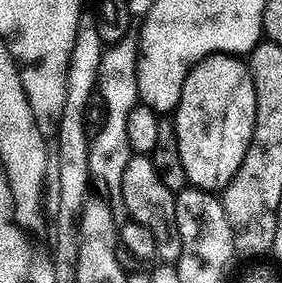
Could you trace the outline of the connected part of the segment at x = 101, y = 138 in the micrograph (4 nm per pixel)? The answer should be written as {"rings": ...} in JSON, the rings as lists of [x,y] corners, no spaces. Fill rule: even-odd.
{"rings":[[[131,35],[125,37],[116,45],[103,48],[100,67],[98,68],[97,92],[100,94],[101,104],[110,101],[110,110],[104,113],[109,117],[110,125],[101,122],[98,134],[93,134],[88,151],[88,167],[90,168],[90,180],[95,190],[99,189],[101,196],[108,202],[114,211],[122,209],[122,180],[124,179],[124,167],[128,167],[128,159],[132,156],[128,143],[128,111],[132,111],[130,105],[130,93],[118,93],[118,89],[134,89],[136,83],[136,71],[138,70],[138,38]]]}

